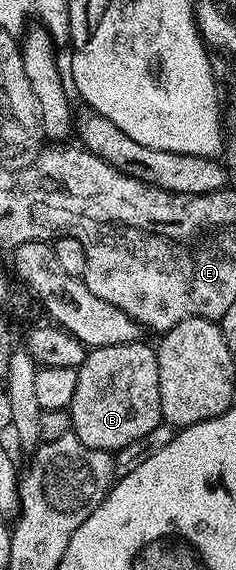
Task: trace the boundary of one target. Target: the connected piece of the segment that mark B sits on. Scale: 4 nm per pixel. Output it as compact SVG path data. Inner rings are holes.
M150 342L106 345L89 350L82 365L76 368L78 386L70 414L71 434L90 445L90 449L118 452L126 445L146 437L164 418L158 393L158 361L155 346Z

